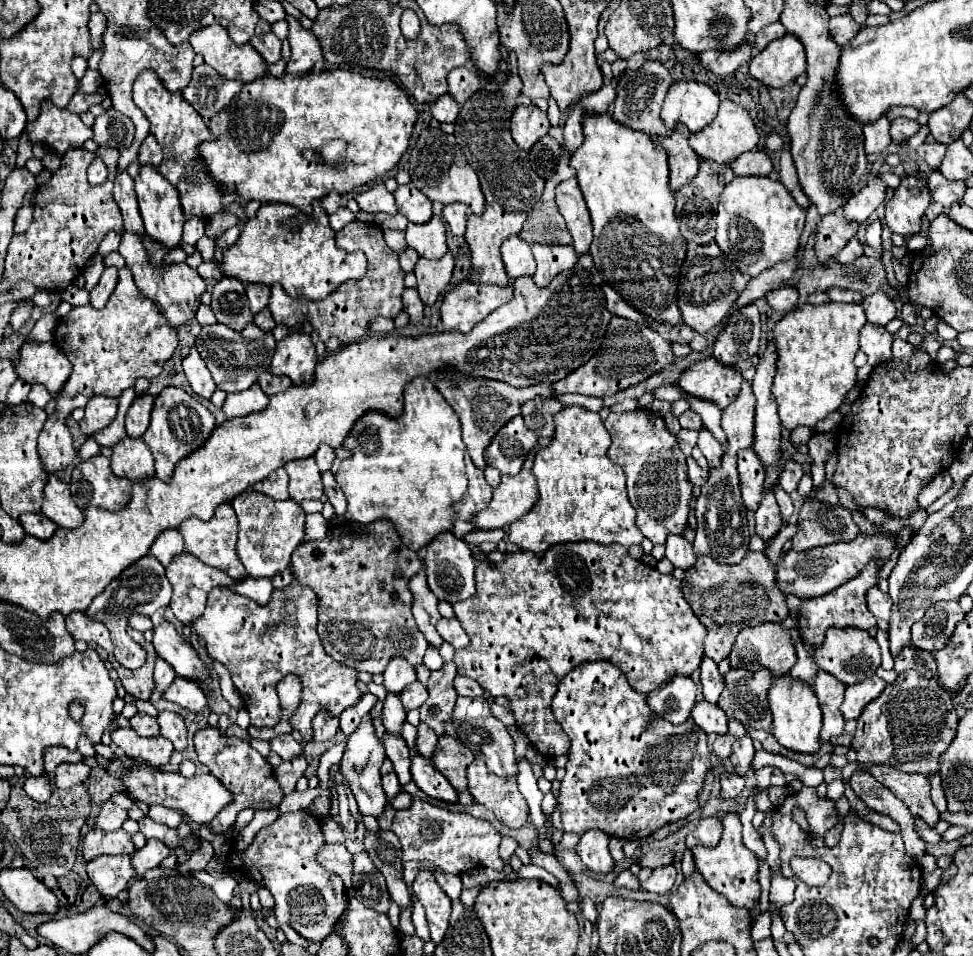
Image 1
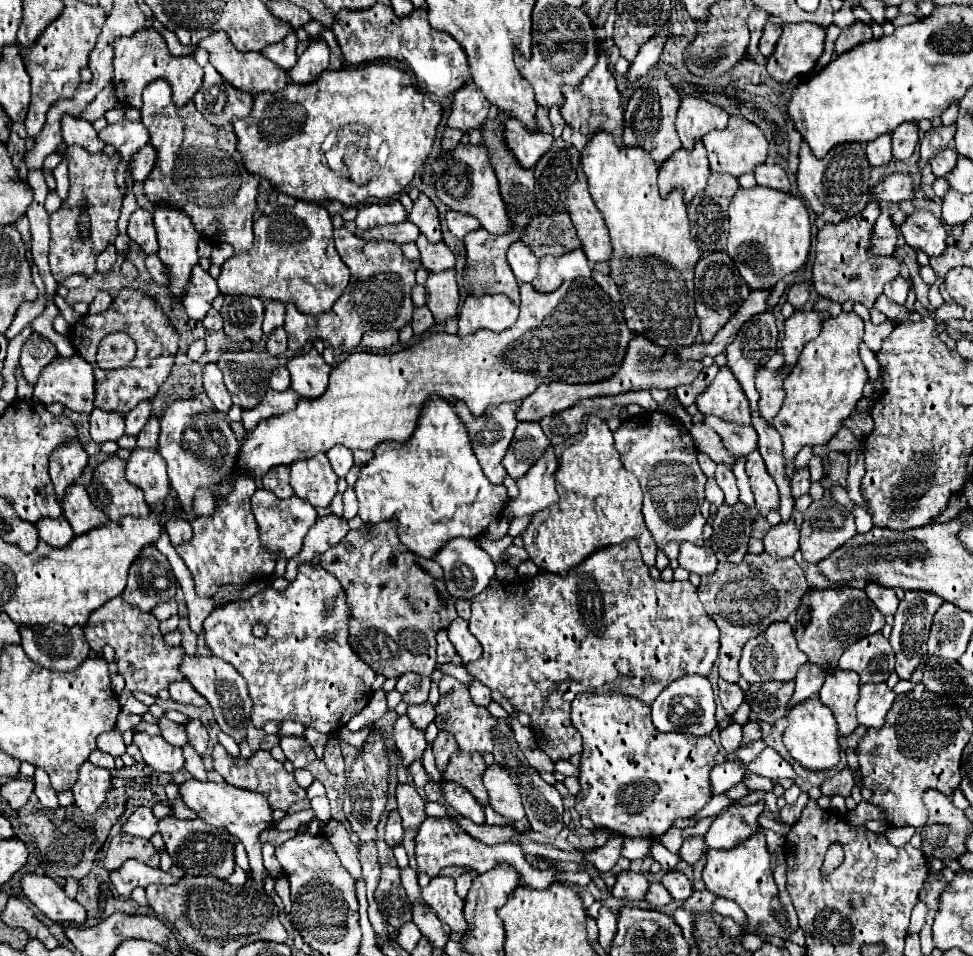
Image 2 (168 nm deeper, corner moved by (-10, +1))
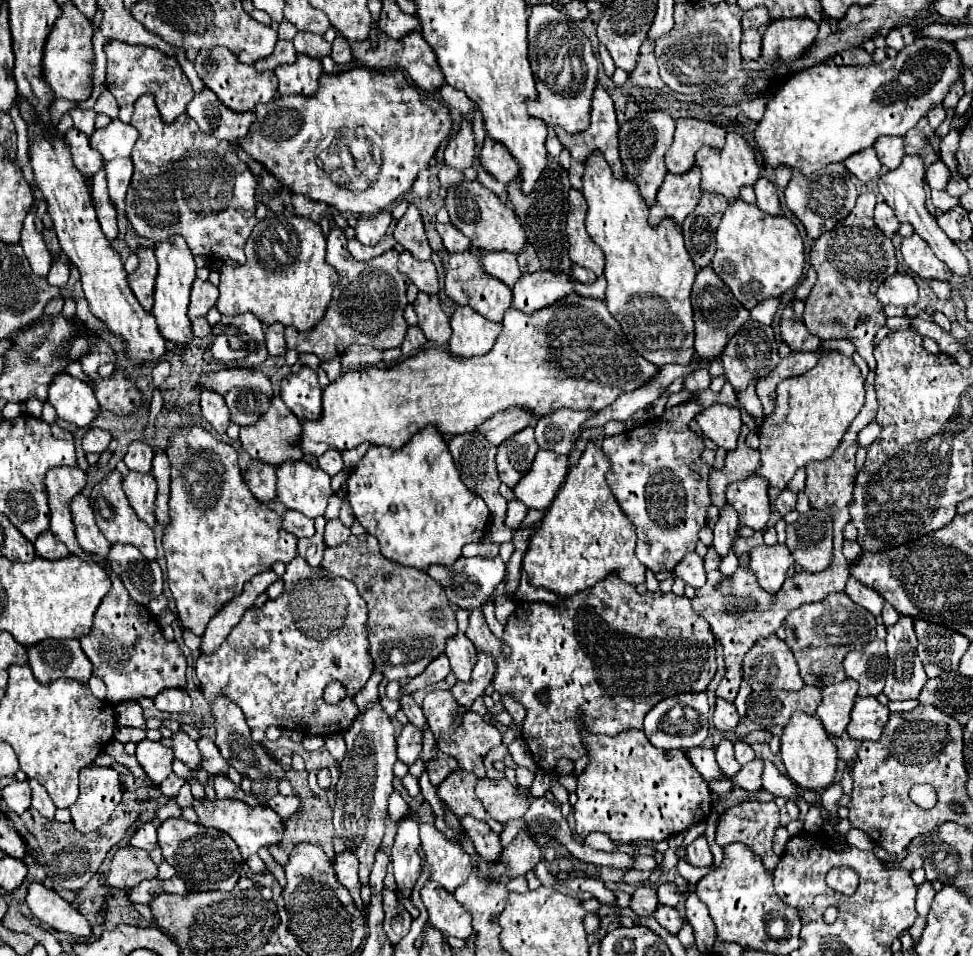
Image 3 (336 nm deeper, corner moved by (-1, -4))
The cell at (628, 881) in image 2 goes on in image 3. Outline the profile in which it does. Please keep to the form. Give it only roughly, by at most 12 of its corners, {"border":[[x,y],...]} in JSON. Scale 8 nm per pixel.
{"border":[[644,885],[632,895],[632,911],[640,917],[658,909],[656,889]]}

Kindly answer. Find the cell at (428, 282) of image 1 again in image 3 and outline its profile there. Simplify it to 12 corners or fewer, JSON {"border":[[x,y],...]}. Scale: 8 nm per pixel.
{"border":[[418,293],[414,309],[426,339],[448,345],[450,323],[438,297]]}

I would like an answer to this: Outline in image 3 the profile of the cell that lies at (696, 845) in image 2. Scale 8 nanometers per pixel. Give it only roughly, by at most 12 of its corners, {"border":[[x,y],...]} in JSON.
{"border":[[698,837],[686,847],[688,863],[710,867],[712,853],[706,837]]}

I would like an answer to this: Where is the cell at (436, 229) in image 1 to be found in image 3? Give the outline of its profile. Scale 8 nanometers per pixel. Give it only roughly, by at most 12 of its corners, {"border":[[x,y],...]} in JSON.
{"border":[[404,251],[398,271],[422,293],[438,293],[432,261],[414,261]]}

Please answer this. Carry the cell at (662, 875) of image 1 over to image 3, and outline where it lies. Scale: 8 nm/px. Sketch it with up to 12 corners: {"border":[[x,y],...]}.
{"border":[[674,883],[658,885],[662,905],[676,907],[680,891]]}

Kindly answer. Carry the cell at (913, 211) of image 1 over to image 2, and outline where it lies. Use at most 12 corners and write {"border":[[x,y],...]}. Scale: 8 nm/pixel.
{"border":[[931,210],[905,218],[901,234],[929,256],[945,250],[945,228]]}

